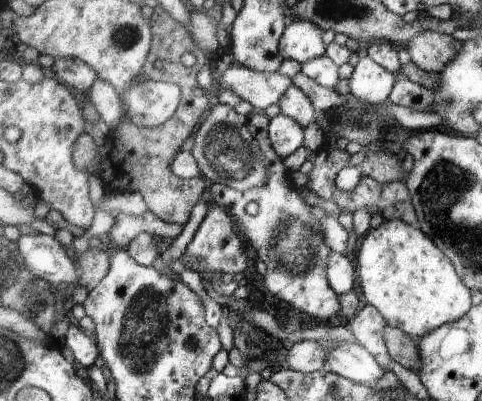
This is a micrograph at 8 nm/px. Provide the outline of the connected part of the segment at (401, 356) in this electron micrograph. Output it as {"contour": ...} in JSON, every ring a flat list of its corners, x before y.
{"contour":[[385,325,383,327,383,341,393,363,401,364,412,372,419,371,421,361,416,339,409,337,407,333,397,327]]}

